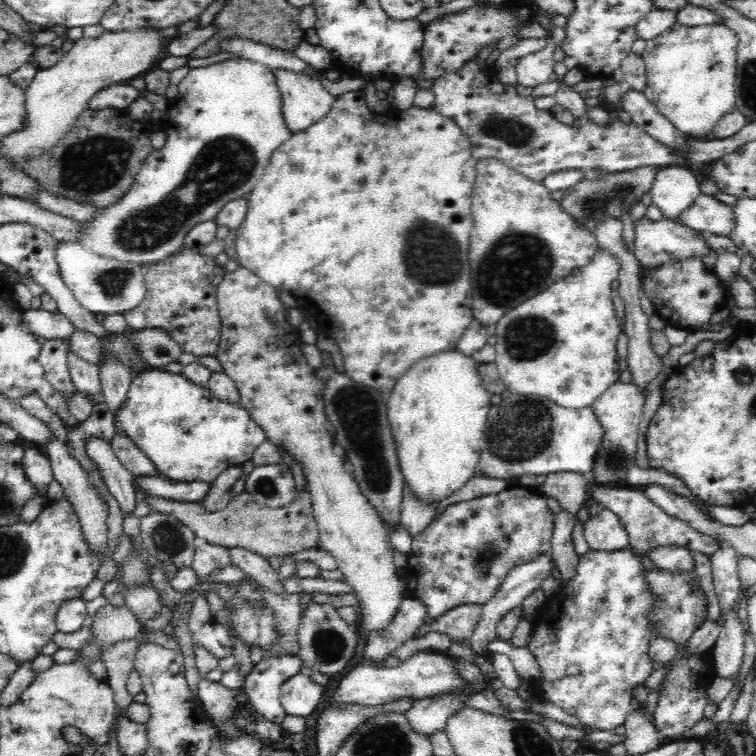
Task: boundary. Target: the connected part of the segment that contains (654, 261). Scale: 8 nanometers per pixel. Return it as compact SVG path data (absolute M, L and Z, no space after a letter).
M646 217L634 222L635 230L635 257L641 270L657 267L670 261L678 262L687 258L703 258L706 255L719 252L715 251L702 236L702 232L696 231L686 225L675 224L666 219L660 222L649 222Z

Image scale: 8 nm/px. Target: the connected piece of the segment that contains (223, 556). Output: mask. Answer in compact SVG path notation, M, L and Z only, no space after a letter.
M195 539L194 546L191 568L198 577L198 584L202 584L204 578L207 578L214 570L224 570L228 566L231 566L231 568L236 567L227 548L214 546L202 539Z

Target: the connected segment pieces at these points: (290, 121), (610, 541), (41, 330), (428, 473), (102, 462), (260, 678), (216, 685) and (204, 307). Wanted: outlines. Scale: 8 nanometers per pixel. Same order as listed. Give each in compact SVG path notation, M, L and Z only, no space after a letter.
M288 70L274 71L278 89L282 93L282 111L292 135L326 118L332 112L336 97L319 80L306 74Z
M603 509L583 523L588 548L596 552L616 552L629 548L626 529L611 510Z
M42 308L23 311L23 320L36 336L46 339L69 339L75 331L75 326L62 313Z
M456 349L420 359L387 396L398 467L410 493L424 505L446 500L478 470L487 412L495 398L482 386L476 363Z
M89 436L84 441L85 453L94 461L110 494L119 502L121 513L132 512L138 500L132 487L132 473L118 460L106 439Z
M294 655L263 658L260 662L256 663L245 678L246 696L248 696L249 704L252 706L252 709L260 714L262 718L281 726L282 721L287 715L280 701L281 687L290 676L301 672L301 668L302 659Z
M200 678L198 683L198 695L204 703L203 710L214 720L215 730L220 734L222 744L232 736L244 735L246 732L238 731L232 723L232 712L239 708L239 703L234 699L231 690L220 681Z
M182 248L181 253L158 261L144 273L146 294L142 302L123 313L128 328L163 328L178 342L182 353L190 353L196 358L216 356L222 330L216 290L226 270L216 265L214 257Z

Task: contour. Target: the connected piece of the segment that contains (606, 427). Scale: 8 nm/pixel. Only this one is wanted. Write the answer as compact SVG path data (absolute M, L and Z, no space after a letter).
M616 381L610 385L592 404L594 416L602 426L600 446L594 452L594 464L590 470L592 482L602 486L623 486L628 470L636 466L638 424L642 420L644 393L634 383Z

